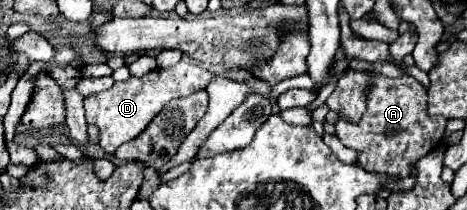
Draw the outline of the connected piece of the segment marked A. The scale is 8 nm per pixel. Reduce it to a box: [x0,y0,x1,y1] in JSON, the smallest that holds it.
[335,75,448,191]

